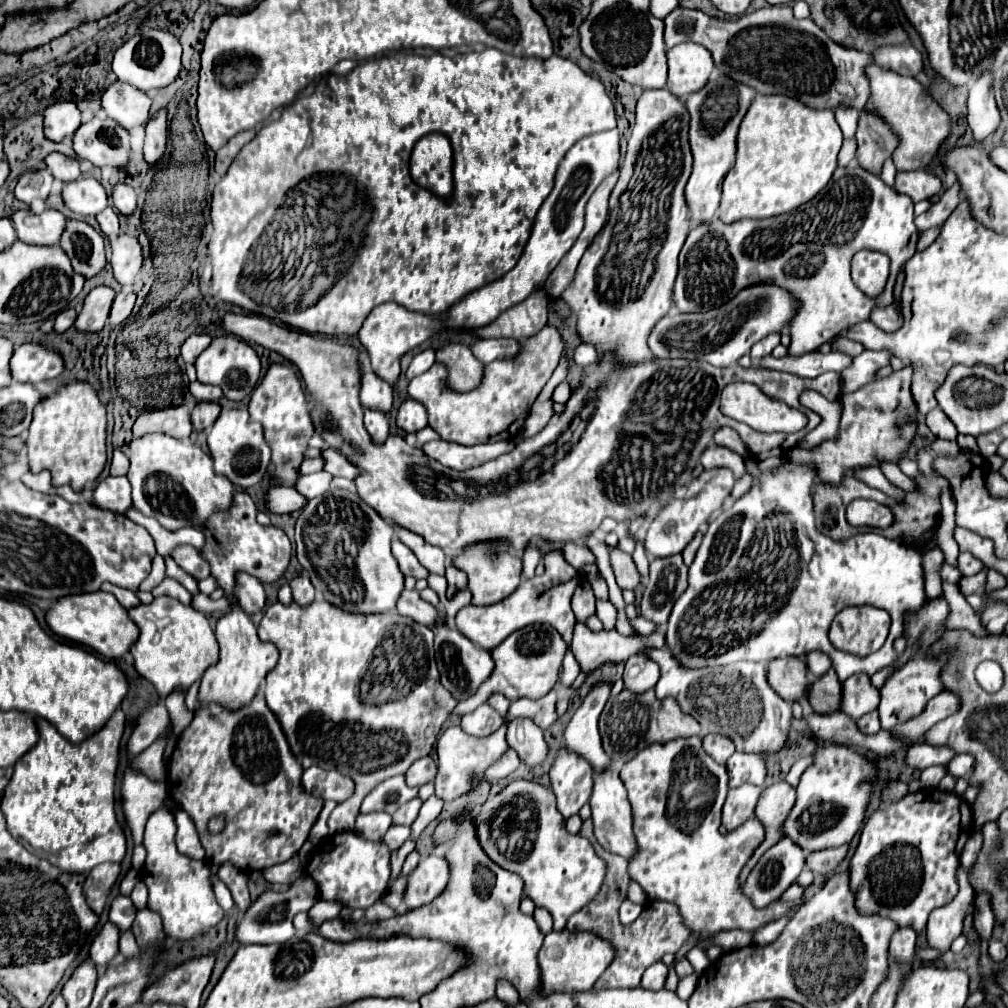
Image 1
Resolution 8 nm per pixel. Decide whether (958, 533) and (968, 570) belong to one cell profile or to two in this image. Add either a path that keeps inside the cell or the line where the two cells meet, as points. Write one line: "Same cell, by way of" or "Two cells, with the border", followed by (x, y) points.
Two cells, with the border (960, 551), (970, 552), (975, 558), (983, 562), (984, 567)

